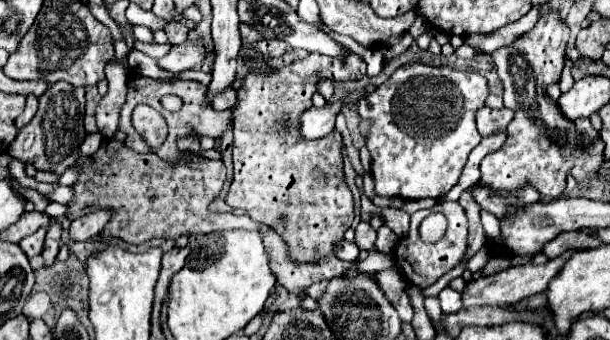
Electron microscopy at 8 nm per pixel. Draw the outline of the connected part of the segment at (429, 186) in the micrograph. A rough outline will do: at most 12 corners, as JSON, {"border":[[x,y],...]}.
{"border":[[399,67],[353,103],[375,193],[439,199],[489,95],[477,73]]}

